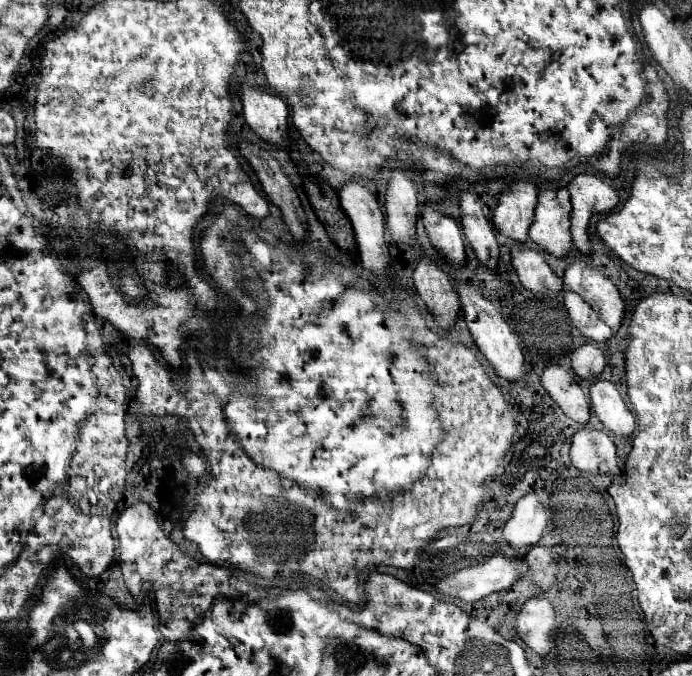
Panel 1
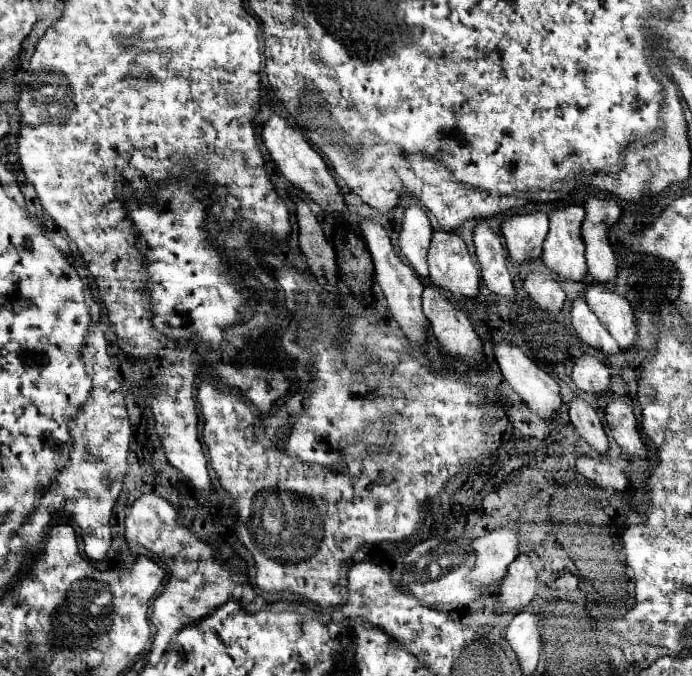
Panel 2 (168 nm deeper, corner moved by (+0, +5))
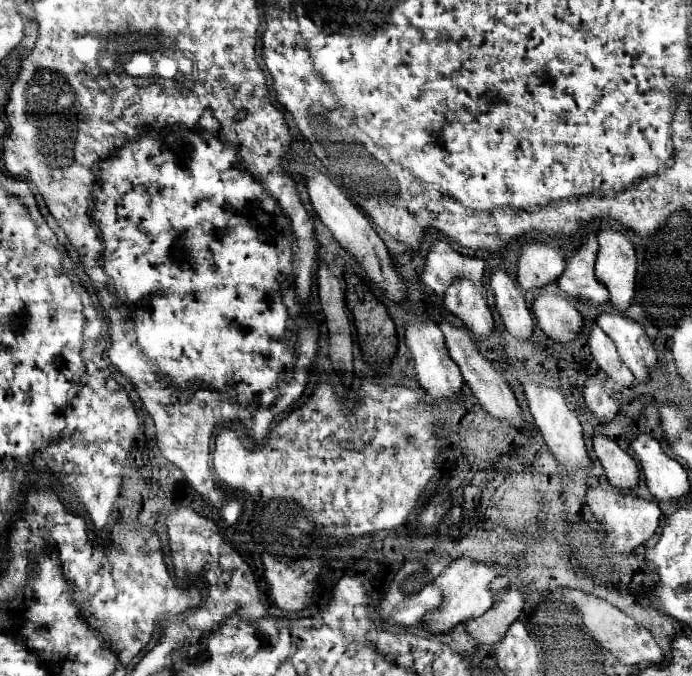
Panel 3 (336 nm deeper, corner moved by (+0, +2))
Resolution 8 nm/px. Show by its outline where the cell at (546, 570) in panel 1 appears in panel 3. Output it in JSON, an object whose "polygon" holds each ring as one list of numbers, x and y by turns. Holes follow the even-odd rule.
{"polygon":[[497,577,491,587,497,591,493,607,481,617,467,621,467,631,483,645,495,645,501,641,509,625,519,619,525,607,525,597,511,579]]}

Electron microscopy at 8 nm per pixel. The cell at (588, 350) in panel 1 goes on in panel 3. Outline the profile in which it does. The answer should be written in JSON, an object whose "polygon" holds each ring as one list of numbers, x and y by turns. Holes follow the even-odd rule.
{"polygon":[[589,379,585,383,585,387,583,387,583,399,585,399,585,405,599,417,601,423,611,421,617,415,619,403,595,379]]}

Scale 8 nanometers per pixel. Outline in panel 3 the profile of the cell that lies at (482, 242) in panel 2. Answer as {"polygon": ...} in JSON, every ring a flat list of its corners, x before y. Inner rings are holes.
{"polygon":[[491,269,491,289,495,293,495,307,505,329,519,339,529,339,533,333,533,317,517,281,503,269]]}

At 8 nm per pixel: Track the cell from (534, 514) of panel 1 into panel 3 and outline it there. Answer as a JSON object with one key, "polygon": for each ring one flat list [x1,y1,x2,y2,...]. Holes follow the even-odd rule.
{"polygon":[[469,557,455,559,439,575,439,587,443,589,443,611,439,611,439,615,431,615,431,619,427,619,425,625,435,633,443,633,443,631,449,631,457,623,465,623,469,619,483,615,493,605,495,591,491,589,491,581,495,577,497,577,497,571,491,565,479,563]]}

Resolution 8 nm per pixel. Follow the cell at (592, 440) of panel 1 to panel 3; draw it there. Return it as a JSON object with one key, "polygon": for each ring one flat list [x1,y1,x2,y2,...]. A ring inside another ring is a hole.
{"polygon":[[589,485,587,505,593,511,593,515,597,517,597,521,603,523,603,527,605,527,607,545,619,553,629,553,629,551,633,551,633,547,647,541,655,533,655,529,659,525,659,517,661,517,661,511,655,501,647,501,643,497,637,497,631,491,623,491,623,489,615,489,615,487]]}

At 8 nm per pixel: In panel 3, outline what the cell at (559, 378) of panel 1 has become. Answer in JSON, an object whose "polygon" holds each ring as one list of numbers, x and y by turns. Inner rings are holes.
{"polygon":[[593,435,591,441,593,441,593,451,601,461,611,485,619,489,637,487,639,481,637,461,605,435]]}

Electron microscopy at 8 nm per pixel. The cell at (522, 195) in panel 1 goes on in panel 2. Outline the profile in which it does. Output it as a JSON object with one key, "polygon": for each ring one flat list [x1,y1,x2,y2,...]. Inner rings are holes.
{"polygon":[[545,212,517,214,503,220,503,236,513,264,539,260,543,254,543,240,549,232,549,218]]}

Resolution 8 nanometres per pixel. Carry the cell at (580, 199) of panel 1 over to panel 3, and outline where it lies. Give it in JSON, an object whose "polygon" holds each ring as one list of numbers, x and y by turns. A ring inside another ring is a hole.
{"polygon":[[601,225,597,233,599,251,595,261,595,277,609,291,613,307,625,311,635,293,637,259,631,241,619,227]]}

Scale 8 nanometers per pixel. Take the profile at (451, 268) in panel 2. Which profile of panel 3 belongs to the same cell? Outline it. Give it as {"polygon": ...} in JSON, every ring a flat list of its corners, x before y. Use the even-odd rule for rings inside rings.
{"polygon":[[457,277,445,291,443,305,457,315,465,327,469,327,479,339,489,337,493,329,493,317,485,301,485,293,465,277]]}

